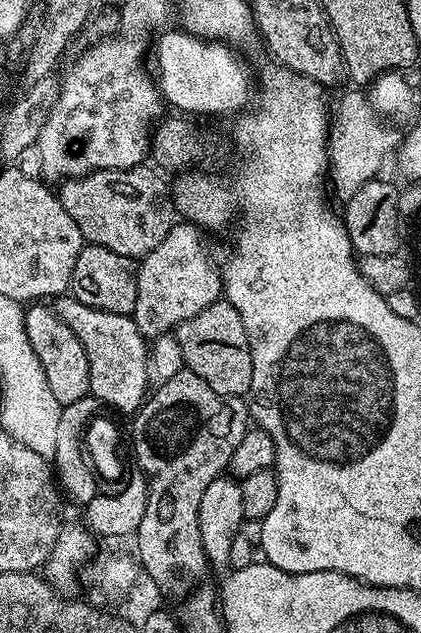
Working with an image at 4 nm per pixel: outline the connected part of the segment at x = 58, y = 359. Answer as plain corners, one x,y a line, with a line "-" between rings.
31,303
24,313
24,330
28,334
28,342
32,344
36,358
44,366
44,378
48,378
48,387
52,389
56,402
66,405
89,396
90,359
84,346
80,346
80,338
76,338
76,334
72,334
72,330
68,330
68,326
60,322
53,307
45,303

